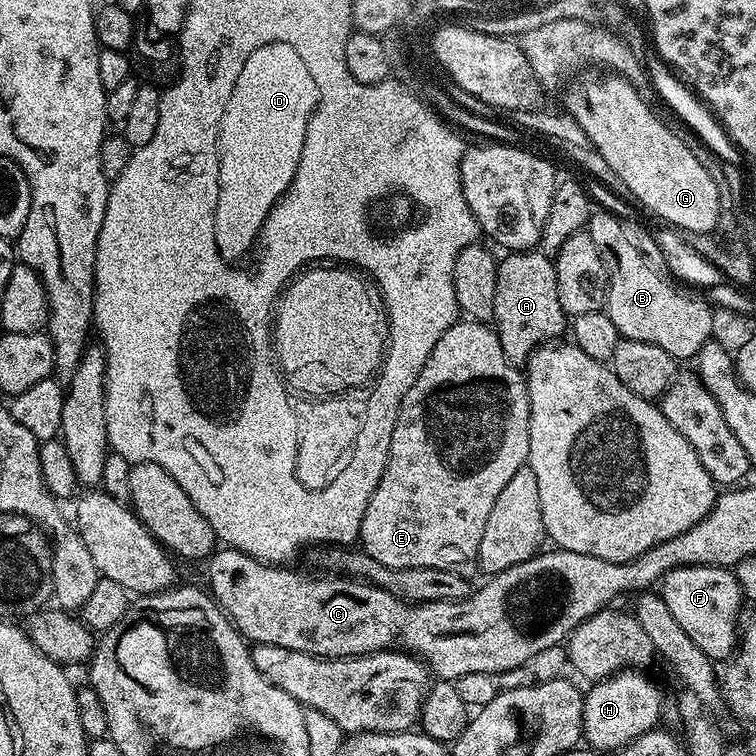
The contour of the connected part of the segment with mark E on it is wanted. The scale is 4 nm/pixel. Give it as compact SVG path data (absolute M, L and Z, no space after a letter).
M457 319L456 323L445 330L442 338L438 338L434 350L430 350L430 358L426 358L426 366L422 366L421 372L418 373L414 386L410 386L410 390L406 390L406 398L402 398L398 422L394 422L394 438L390 438L386 470L366 506L366 514L362 514L359 543L364 552L370 554L374 562L382 562L382 566L387 568L429 568L460 572L467 564L475 565L480 558L482 530L486 530L486 518L490 518L490 510L494 510L494 502L498 502L498 496L506 484L514 478L520 467L527 465L529 450L530 406L525 373L506 358L500 339L496 337L495 327L476 319Z

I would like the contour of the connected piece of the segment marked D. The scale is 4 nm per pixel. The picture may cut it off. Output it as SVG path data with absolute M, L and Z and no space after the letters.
M267 44L254 50L254 54L246 58L246 66L242 66L242 74L238 74L238 82L230 94L230 102L226 102L220 133L216 139L220 153L216 199L216 249L220 251L223 260L240 262L247 252L249 255L253 251L260 228L266 222L270 210L292 184L306 138L308 119L316 109L319 97L314 78L310 78L310 70L306 70L306 62L298 58L298 50L294 50L294 46Z

